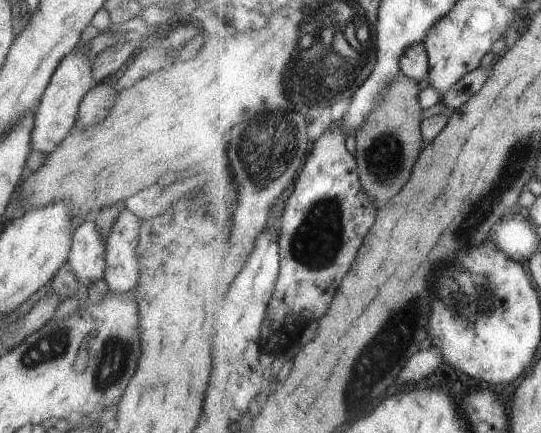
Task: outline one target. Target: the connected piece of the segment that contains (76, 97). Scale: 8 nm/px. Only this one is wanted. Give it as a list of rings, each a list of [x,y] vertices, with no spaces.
[[[79,42],[75,49],[71,50],[53,70],[47,88],[41,94],[39,104],[34,112],[34,126],[30,134],[32,150],[37,150],[44,155],[55,151],[55,148],[61,144],[61,140],[72,130],[77,117],[78,105],[93,85],[91,58],[87,54],[85,42]]]

